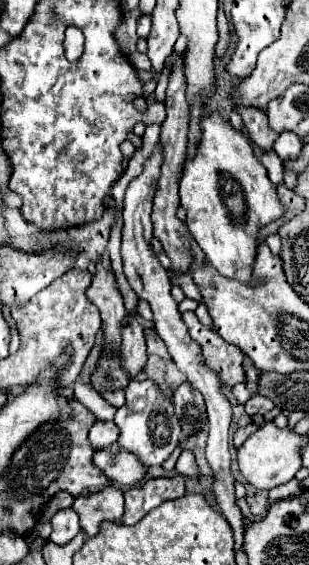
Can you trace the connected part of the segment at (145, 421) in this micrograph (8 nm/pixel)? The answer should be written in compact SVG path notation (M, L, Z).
M150 379L144 381L132 381L124 389L126 403L116 411L114 423L120 429L118 445L130 453L134 453L144 467L162 465L172 451L178 447L180 441L180 423L174 415L174 405L170 399L162 395L158 385Z

